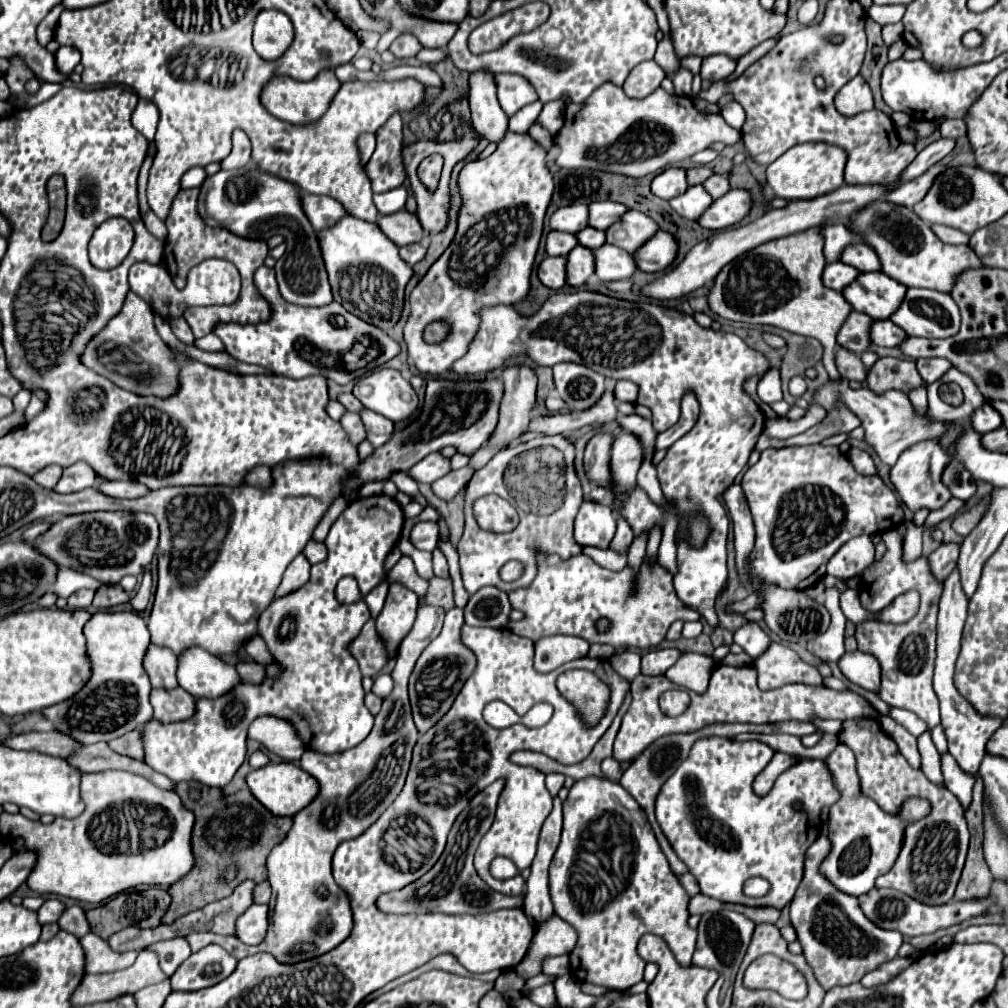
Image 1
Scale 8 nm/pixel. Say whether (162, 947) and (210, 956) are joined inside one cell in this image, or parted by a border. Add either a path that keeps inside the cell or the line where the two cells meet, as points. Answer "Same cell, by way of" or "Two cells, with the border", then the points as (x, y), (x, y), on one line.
Two cells, with the border (169, 978), (178, 969), (178, 966), (180, 966), (182, 962), (185, 962), (191, 956), (192, 953)

